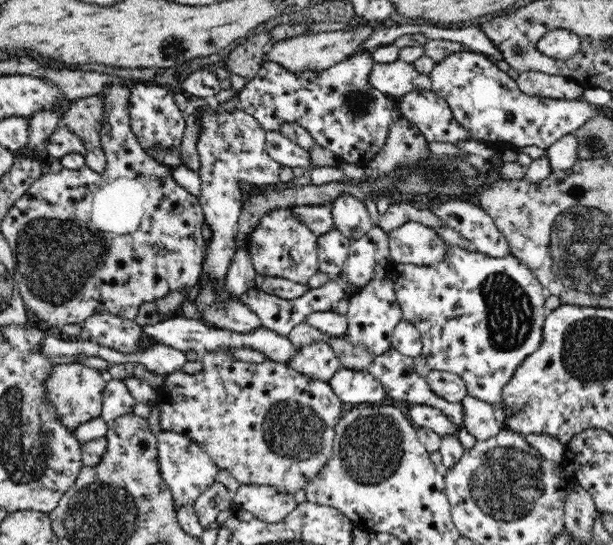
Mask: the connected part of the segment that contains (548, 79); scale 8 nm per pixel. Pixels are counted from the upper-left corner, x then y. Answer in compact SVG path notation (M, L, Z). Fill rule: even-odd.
M535 71L520 73L516 78L519 88L528 95L559 99L578 99L584 88L564 76Z

